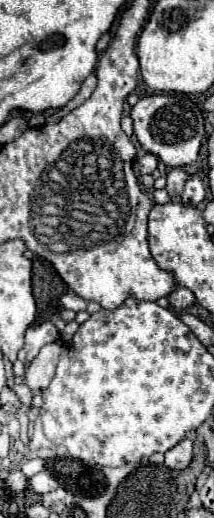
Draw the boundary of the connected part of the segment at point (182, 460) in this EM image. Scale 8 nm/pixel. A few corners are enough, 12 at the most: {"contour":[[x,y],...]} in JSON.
{"contour":[[192,440],[166,452],[166,466],[184,470],[192,462]]}

